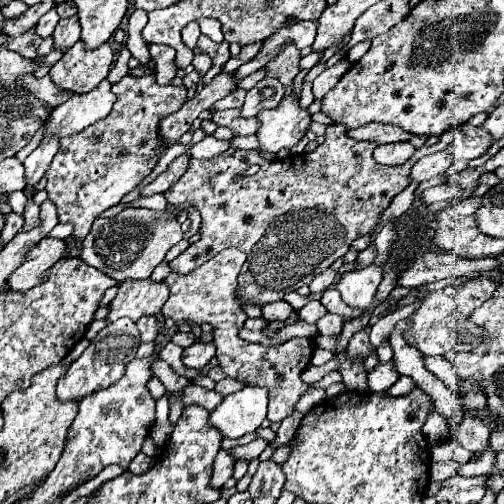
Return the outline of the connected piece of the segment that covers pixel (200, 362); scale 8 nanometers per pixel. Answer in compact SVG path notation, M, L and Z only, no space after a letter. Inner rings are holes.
M194 342L192 346L184 348L182 352L182 362L188 366L188 368L196 368L196 370L202 370L210 358L216 354L216 348L212 342Z

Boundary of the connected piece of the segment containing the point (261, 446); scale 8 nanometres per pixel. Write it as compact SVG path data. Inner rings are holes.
M257 438L249 444L240 446L238 449L231 448L229 453L233 455L235 454L237 459L252 460L258 458L268 445L269 442L267 440Z

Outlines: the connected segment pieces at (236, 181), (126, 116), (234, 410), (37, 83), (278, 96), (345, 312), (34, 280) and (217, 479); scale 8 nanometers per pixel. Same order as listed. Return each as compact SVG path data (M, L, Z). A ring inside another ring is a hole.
M328 126L324 134L326 136L324 144L320 144L314 152L288 156L286 160L266 160L260 156L258 150L236 150L236 148L228 148L226 152L210 160L192 158L184 176L172 188L168 188L164 196L170 204L174 200L176 204L180 204L178 200L184 200L180 206L192 204L200 210L202 238L190 244L176 260L170 262L170 272L188 274L198 266L202 266L204 262L208 262L208 258L212 258L216 252L224 248L238 248L248 254L248 260L244 262L242 272L238 276L238 288L236 288L238 302L256 304L256 306L278 302L288 292L308 286L314 276L324 272L334 260L342 258L356 238L372 232L374 226L378 224L380 212L390 204L390 200L398 192L402 192L408 186L406 176L412 164L422 156L444 150L446 144L450 144L450 140L454 140L460 134L462 134L460 128L446 130L440 136L438 144L430 148L418 148L410 160L392 168L374 164L372 160L372 152L376 148L374 142L358 142L350 138L346 130L340 126ZM252 164L258 164L260 170L254 176L244 176L244 172Z
M132 74L112 84L112 92L116 94L116 102L110 114L76 136L62 138L60 150L46 170L48 198L56 204L60 222L74 226L72 238L76 242L88 236L92 222L104 210L116 206L122 196L152 172L158 156L164 152L162 142L156 138L158 120L160 116L176 112L188 98L184 86L160 86L154 76L136 78Z
M244 386L242 390L224 396L218 408L210 412L208 422L226 438L242 438L260 428L266 420L268 392L258 386Z
M34 75L22 76L18 80L18 84L22 84L28 92L34 94L36 98L44 100L52 107L56 107L72 96L69 92L63 92L51 81L49 75L43 79L36 79Z
M264 78L254 88L248 90L240 114L244 118L254 118L260 110L276 108L282 98L284 98L284 86L276 78Z
M328 288L328 290L324 290L322 292L322 300L320 300L324 306L326 306L326 310L328 312L336 312L336 314L342 314L344 318L350 318L350 316L360 316L362 312L360 310L356 310L356 308L350 308L344 300L342 300L342 296L340 296L340 292L336 290L336 288Z
M56 238L40 240L34 248L26 252L24 262L8 276L6 290L26 292L34 284L38 284L38 280L42 280L46 268L58 262L64 256L64 252L66 252L64 240L56 240Z
M220 450L214 460L214 472L210 476L210 486L216 490L222 488L224 482L232 476L232 470L234 470L234 458L226 450Z

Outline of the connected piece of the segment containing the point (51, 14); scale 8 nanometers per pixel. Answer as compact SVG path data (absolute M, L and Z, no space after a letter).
M50 8L50 10L48 10L48 12L38 20L38 24L36 24L36 28L34 28L36 34L42 36L42 38L48 38L48 36L54 32L58 20L60 20L60 16L58 16L56 8Z

